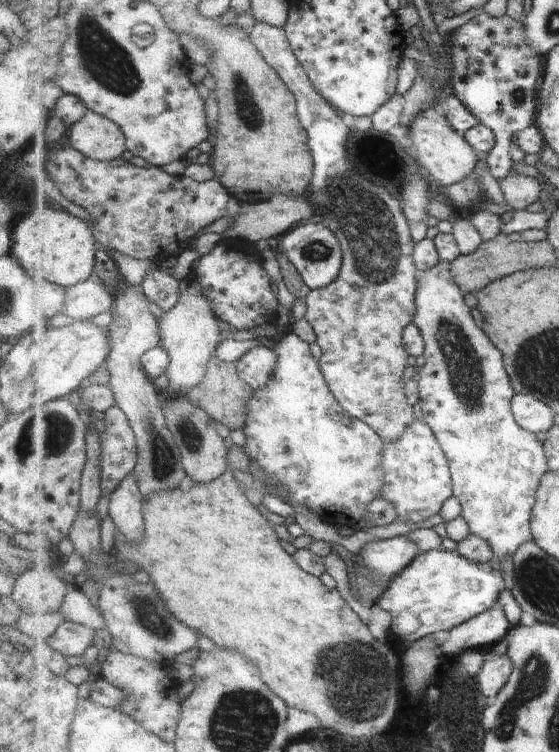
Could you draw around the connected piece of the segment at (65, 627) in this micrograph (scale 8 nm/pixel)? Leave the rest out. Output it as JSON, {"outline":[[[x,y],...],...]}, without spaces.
{"outline":[[[64,620],[46,643],[68,658],[80,658],[93,646],[97,629]]]}

